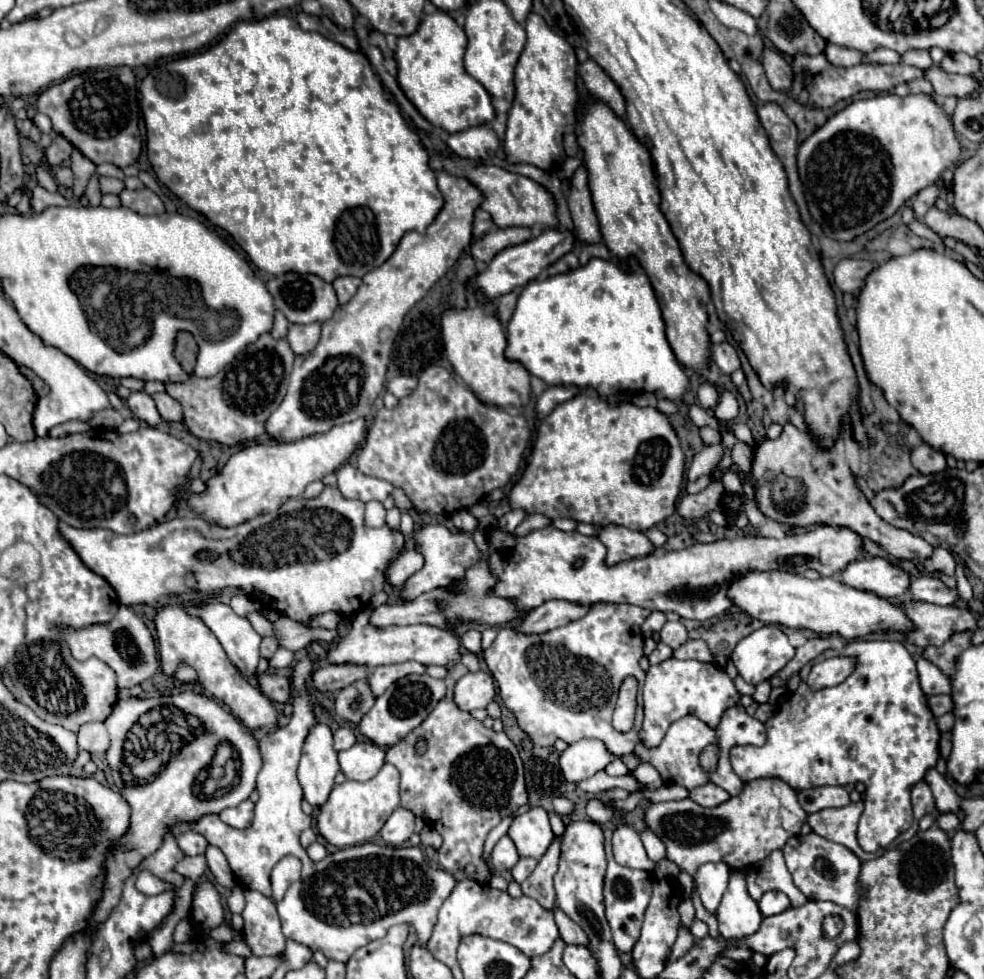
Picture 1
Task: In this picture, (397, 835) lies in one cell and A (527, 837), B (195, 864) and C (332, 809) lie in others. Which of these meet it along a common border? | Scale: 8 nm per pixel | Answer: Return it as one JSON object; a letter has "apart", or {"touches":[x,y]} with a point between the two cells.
{"A":"apart","B":"apart","C":{"touches":[386,820]}}

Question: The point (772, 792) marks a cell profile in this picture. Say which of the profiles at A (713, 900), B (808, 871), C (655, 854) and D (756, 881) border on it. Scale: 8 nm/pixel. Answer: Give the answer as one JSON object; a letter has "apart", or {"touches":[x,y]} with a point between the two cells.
{"A":{"touches":[713,861]},"B":{"touches":[788,840]},"C":{"touches":[659,838]},"D":{"touches":[764,858]}}

